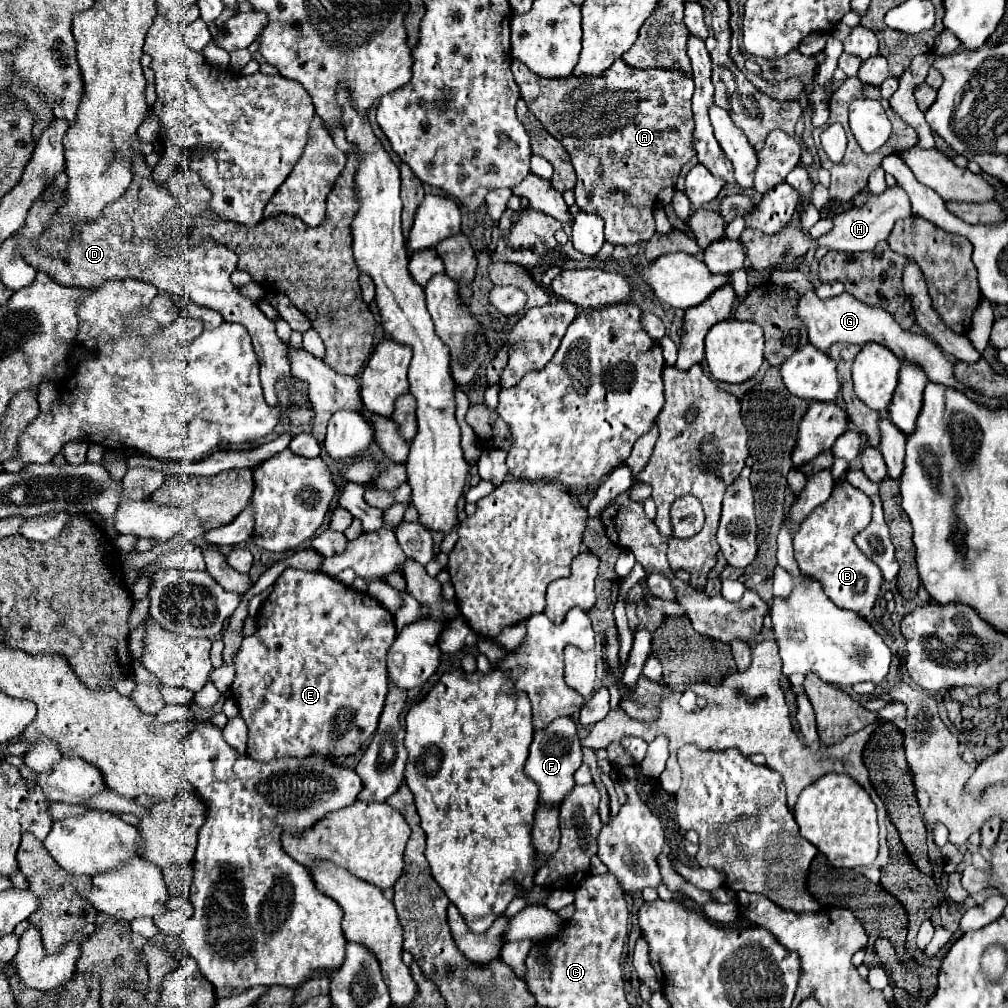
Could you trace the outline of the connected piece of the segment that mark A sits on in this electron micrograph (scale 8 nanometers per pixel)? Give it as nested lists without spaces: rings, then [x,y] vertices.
[[[622,59],[614,61],[602,77],[576,79],[570,75],[564,79],[542,79],[518,61],[512,61],[512,73],[528,109],[538,117],[544,129],[564,145],[570,155],[576,171],[576,205],[582,211],[596,213],[604,219],[604,233],[608,243],[634,245],[648,241],[656,233],[652,211],[658,191],[664,187],[674,187],[682,165],[694,157],[694,117],[690,101],[694,93],[692,75],[682,69],[634,69]]]

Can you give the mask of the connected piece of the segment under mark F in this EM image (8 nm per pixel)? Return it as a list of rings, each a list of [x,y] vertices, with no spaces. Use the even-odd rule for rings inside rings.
[[[558,717],[554,719],[546,729],[534,731],[534,741],[530,745],[530,755],[526,761],[524,773],[538,785],[540,789],[540,801],[538,805],[554,807],[558,809],[566,795],[572,791],[574,773],[582,765],[582,747],[576,733],[576,723],[572,717]]]

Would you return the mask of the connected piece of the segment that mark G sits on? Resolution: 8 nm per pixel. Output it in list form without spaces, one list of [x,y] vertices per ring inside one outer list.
[[[810,289],[804,295],[800,295],[800,299],[796,303],[796,315],[806,325],[810,343],[814,347],[822,349],[824,353],[828,353],[828,349],[834,343],[858,343],[858,345],[864,345],[864,343],[874,341],[874,343],[880,343],[880,345],[888,347],[896,357],[908,359],[908,361],[920,365],[932,383],[956,387],[958,391],[964,391],[970,399],[974,399],[978,403],[986,403],[990,407],[1006,407],[1002,399],[982,397],[982,395],[974,393],[970,387],[962,387],[960,383],[956,383],[954,373],[952,373],[954,363],[948,361],[948,357],[942,353],[942,349],[932,339],[928,339],[924,335],[916,335],[916,333],[904,331],[902,327],[898,327],[898,323],[884,309],[868,307],[862,301],[858,301],[856,297],[852,297],[850,293],[842,293],[842,295],[830,297],[830,299],[820,299],[816,295],[816,289]]]

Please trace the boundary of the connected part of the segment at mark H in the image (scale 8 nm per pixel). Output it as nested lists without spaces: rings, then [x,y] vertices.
[[[896,185],[896,187],[888,187],[884,193],[880,195],[870,195],[868,201],[864,205],[856,205],[844,213],[834,215],[832,223],[832,231],[818,237],[816,245],[818,247],[826,247],[828,251],[840,251],[840,253],[854,253],[854,251],[870,251],[874,249],[880,241],[886,241],[894,223],[898,219],[910,217],[912,215],[912,205],[908,199],[908,193]]]

